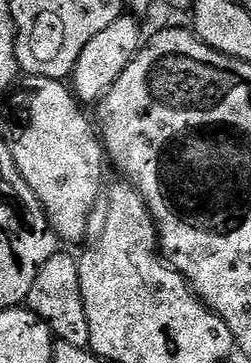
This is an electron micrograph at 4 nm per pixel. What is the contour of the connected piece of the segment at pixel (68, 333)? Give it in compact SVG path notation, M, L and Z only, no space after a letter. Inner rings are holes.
M64 249L38 269L38 277L34 277L34 285L30 285L30 293L26 300L29 311L33 311L46 325L50 325L53 336L59 342L69 343L75 347L88 347L90 341L90 321L86 321L86 305L82 301L82 281L80 280L80 261L74 254L67 255Z

